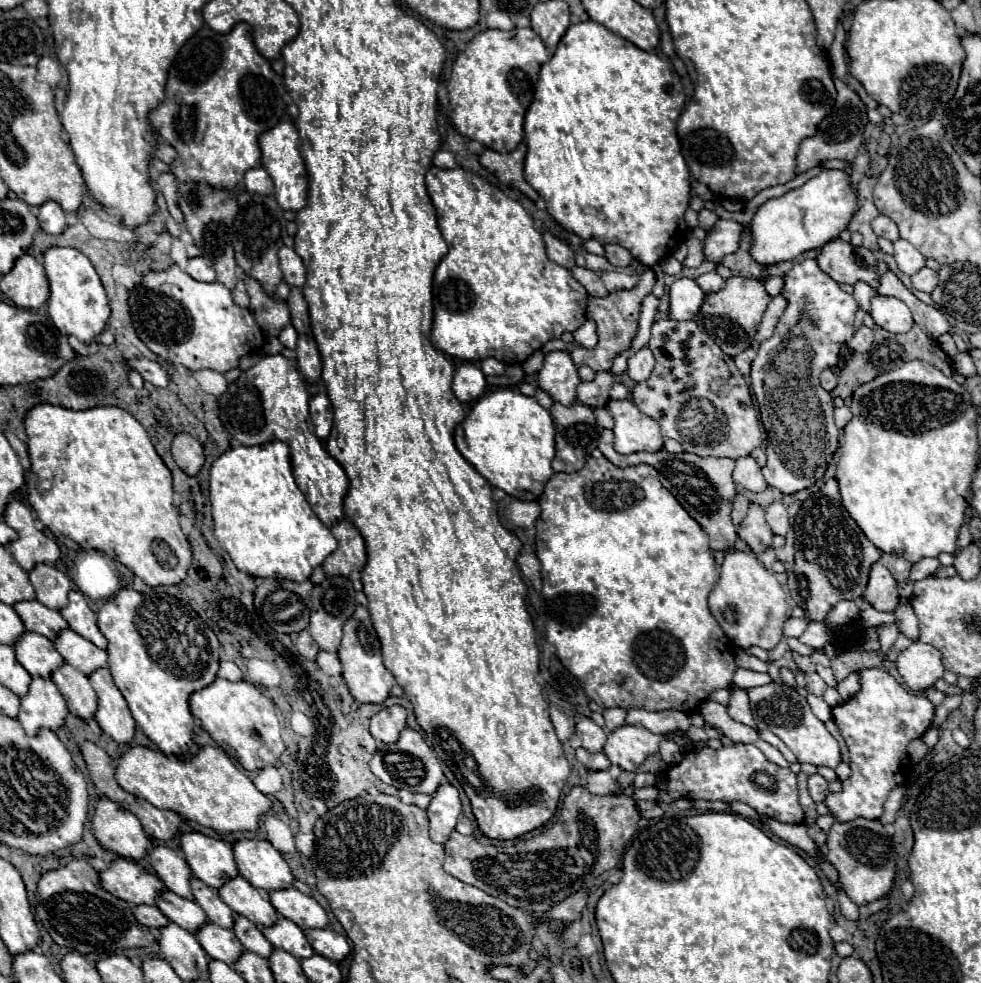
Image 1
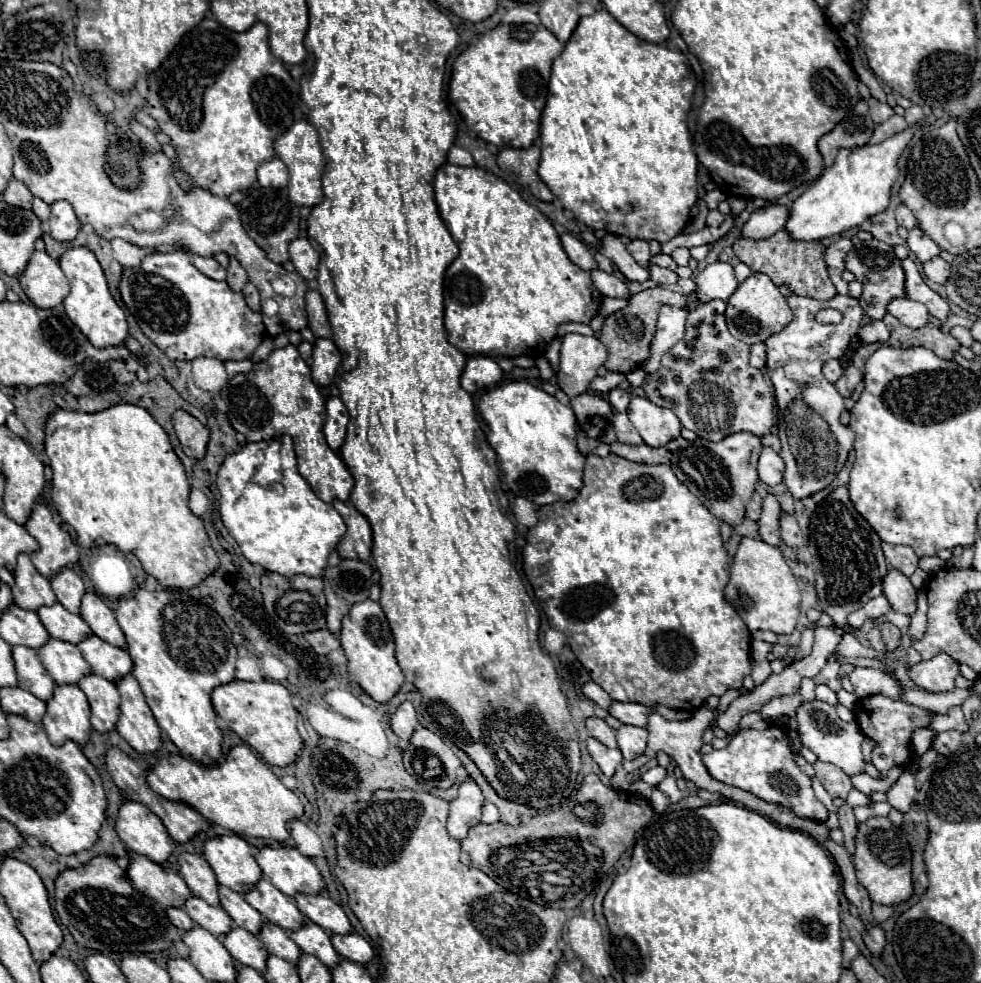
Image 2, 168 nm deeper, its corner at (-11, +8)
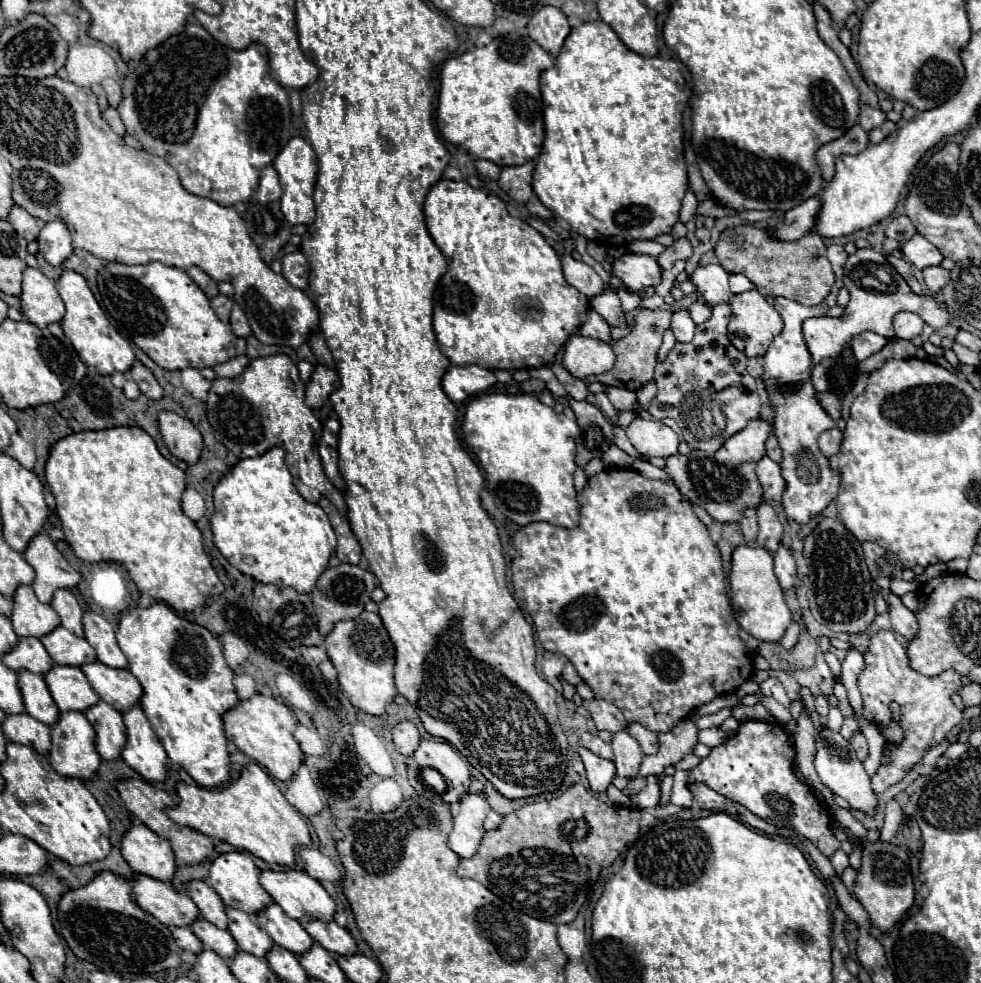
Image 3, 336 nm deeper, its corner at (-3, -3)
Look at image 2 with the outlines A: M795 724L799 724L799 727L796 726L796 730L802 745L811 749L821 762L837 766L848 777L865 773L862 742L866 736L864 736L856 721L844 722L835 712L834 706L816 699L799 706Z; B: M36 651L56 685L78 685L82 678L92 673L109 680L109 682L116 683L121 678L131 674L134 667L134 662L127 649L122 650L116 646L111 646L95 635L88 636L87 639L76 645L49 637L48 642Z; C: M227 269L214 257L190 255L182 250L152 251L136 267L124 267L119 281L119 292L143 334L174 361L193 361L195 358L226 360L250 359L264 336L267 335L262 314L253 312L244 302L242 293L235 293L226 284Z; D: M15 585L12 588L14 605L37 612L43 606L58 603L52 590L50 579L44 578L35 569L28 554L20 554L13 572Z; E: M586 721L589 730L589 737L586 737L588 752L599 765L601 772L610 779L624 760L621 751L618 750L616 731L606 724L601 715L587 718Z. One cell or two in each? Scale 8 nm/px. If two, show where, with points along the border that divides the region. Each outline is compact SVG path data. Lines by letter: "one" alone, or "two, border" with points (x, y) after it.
A: one
B: two, border (76, 644), (83, 658), (92, 672)
C: two, border (191, 256), (191, 262), (200, 271), (215, 280), (224, 281)
D: one
E: two, border (589, 737), (592, 736), (608, 747), (617, 749)

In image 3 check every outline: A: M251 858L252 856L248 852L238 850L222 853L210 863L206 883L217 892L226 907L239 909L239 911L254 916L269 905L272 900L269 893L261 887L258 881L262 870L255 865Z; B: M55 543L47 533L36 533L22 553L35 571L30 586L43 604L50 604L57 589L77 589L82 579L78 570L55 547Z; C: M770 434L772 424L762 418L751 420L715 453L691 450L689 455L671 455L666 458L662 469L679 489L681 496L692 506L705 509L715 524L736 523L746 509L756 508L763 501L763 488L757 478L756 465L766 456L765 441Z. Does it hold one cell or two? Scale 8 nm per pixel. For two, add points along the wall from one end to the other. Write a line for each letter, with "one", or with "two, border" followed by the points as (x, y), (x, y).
A: one
B: one
C: one

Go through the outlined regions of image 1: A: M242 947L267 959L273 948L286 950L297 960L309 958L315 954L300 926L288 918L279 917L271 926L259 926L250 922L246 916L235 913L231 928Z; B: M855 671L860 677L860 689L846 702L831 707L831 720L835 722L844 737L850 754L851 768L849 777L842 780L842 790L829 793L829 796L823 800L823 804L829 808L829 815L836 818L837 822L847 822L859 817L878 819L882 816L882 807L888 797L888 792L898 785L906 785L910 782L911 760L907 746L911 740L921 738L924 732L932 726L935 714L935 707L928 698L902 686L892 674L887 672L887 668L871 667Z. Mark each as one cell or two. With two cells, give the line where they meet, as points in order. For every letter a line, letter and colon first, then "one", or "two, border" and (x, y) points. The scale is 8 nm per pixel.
A: two, border (259, 926), (259, 931), (273, 947)
B: one

